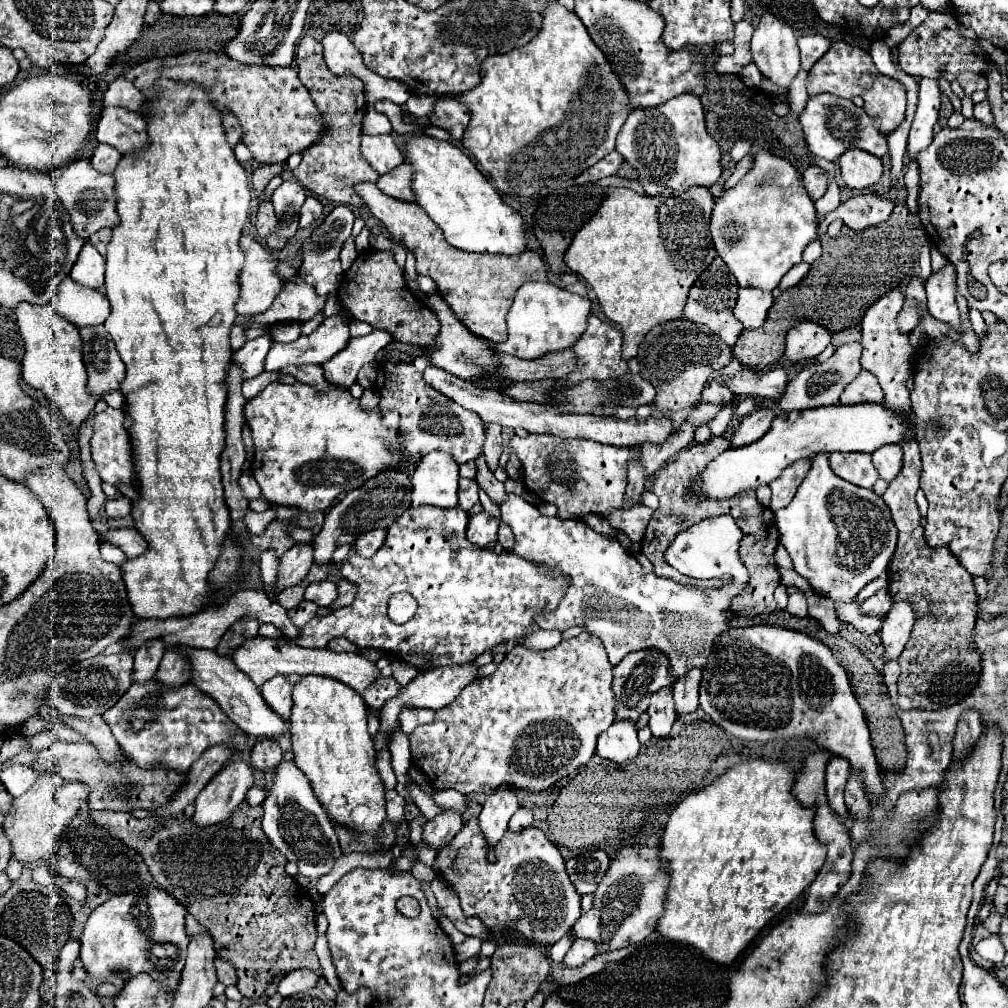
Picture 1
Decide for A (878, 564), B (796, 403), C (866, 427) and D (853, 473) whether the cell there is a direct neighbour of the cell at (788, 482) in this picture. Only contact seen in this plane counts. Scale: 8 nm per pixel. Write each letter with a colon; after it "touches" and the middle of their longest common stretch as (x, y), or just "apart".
A: touches (797, 487)
B: apart
C: touches (788, 466)
D: apart

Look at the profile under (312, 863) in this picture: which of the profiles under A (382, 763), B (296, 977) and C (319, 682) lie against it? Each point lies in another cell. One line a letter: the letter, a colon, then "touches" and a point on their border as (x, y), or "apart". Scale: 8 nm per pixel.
A: apart
B: apart
C: touches (313, 792)

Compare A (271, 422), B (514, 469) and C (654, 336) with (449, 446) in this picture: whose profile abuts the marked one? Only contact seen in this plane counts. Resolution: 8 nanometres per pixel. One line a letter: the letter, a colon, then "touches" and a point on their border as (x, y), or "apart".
A: touches (397, 428)
B: apart
C: apart

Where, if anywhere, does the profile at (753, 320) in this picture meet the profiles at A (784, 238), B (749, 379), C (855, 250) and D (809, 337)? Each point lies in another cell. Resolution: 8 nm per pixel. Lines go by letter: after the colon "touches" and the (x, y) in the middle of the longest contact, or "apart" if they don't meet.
A: touches (755, 288)
B: apart
C: touches (763, 321)
D: apart

